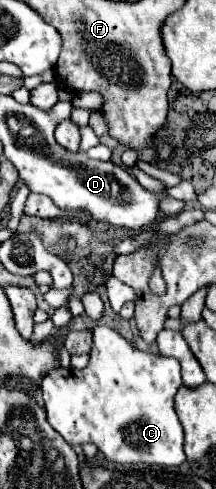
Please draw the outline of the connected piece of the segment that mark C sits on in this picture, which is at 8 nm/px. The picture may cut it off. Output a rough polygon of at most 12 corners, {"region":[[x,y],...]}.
{"region":[[92,328],[40,384],[50,426],[108,462],[180,466],[176,358]]}

